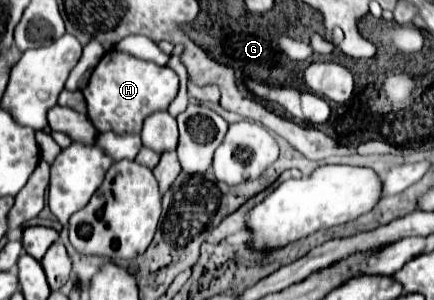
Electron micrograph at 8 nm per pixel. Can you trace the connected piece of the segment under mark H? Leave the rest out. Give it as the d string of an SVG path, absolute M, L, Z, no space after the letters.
M111 50L101 58L97 68L93 70L93 74L89 78L89 84L83 90L83 96L87 100L87 112L89 112L87 116L99 132L113 130L117 134L129 134L129 132L139 132L141 130L143 120L147 118L147 114L153 114L155 110L165 110L169 106L169 102L175 98L177 90L179 90L179 78L169 66L157 66L151 60L141 60L141 58L135 58L127 52Z

